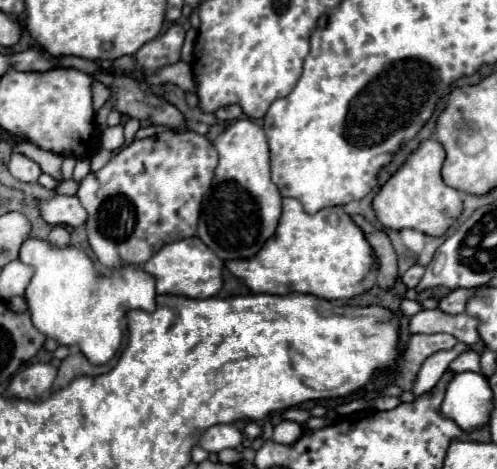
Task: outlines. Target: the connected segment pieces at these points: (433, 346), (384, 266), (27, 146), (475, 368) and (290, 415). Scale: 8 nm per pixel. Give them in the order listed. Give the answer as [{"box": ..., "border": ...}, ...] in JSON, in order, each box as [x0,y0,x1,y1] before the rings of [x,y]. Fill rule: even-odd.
[{"box":[396,334,458,390],"border":[[[414,334],[408,342],[406,360],[404,360],[404,366],[400,366],[400,374],[396,376],[396,384],[402,390],[410,390],[422,362],[438,350],[448,350],[448,348],[456,346],[456,342],[458,340],[450,334]]]},{"box":[352,216,398,288],"border":[[[354,216],[352,220],[362,228],[362,232],[366,232],[366,240],[374,248],[376,258],[380,262],[378,286],[380,288],[390,288],[398,278],[398,258],[396,258],[396,252],[392,248],[392,242],[384,234],[384,230],[376,228],[374,224],[370,224],[364,216]]]},{"box":[12,142,63,180],"border":[[[22,142],[22,144],[16,144],[12,150],[26,154],[28,158],[32,158],[34,162],[38,162],[38,164],[40,164],[42,172],[50,174],[50,176],[54,177],[56,180],[61,179],[63,156],[60,156],[60,154],[54,154],[54,152],[42,150],[40,146],[36,146],[36,144],[32,144],[32,142]]]},{"box":[450,350,480,374],"border":[[[466,350],[462,352],[456,360],[450,362],[450,370],[460,374],[460,372],[480,372],[480,354],[476,350]]]},{"box":[282,408,310,424],"border":[[[292,408],[292,410],[286,410],[286,412],[282,412],[282,418],[284,418],[284,420],[292,420],[292,422],[298,422],[298,424],[304,424],[304,422],[310,418],[310,414],[308,414],[306,410],[300,410],[300,408]]]}]

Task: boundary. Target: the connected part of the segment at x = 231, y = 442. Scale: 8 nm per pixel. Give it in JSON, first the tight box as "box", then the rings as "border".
{"box":[200,424,242,452],"border":[[[216,424],[204,432],[200,446],[208,452],[220,452],[224,448],[238,448],[242,444],[242,432],[234,424]]]}

